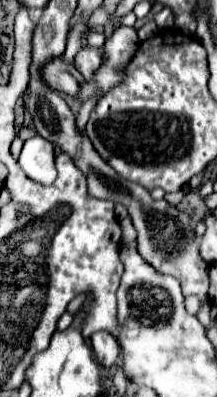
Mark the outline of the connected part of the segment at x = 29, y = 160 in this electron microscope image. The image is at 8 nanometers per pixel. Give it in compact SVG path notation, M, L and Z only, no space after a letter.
M34 135L24 141L22 153L18 157L18 165L30 179L46 185L56 179L54 157L56 155L54 155L52 143L48 143L40 135Z

